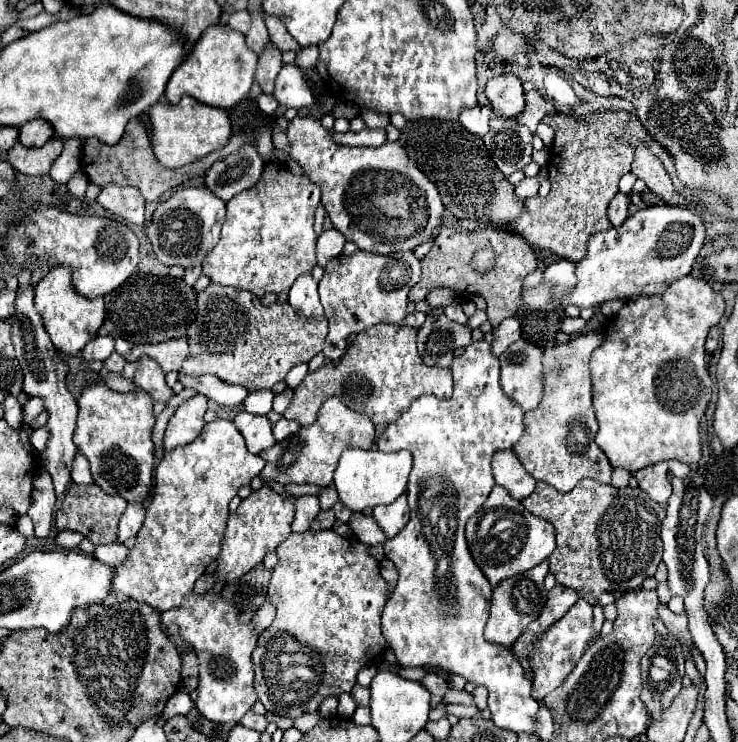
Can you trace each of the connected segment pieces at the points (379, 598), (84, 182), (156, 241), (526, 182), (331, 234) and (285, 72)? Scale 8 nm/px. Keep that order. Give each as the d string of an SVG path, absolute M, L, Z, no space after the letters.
M307 530L303 534L291 534L283 544L279 544L279 548L275 550L277 556L279 556L279 562L277 566L273 568L273 576L269 580L269 586L267 586L267 598L271 600L271 604L275 606L275 618L271 622L269 628L265 628L261 634L259 634L259 640L257 640L257 646L253 650L253 668L255 668L255 692L259 696L259 702L265 706L267 712L271 714L277 714L277 716L289 716L289 718L297 718L301 714L307 714L307 712L315 712L319 708L319 704L327 698L327 696L339 696L343 692L351 692L351 688L355 686L355 676L357 672L369 664L371 658L375 658L381 650L379 648L385 648L385 638L381 634L381 610L391 594L387 582L381 578L379 574L379 562L369 554L369 548L359 542L357 538L341 538L335 530L319 530L319 532L313 532L313 530Z
M79 170L79 172L75 172L75 176L67 182L67 188L69 188L69 192L73 194L73 196L85 196L85 190L87 190L87 186L89 186L89 180L87 180L87 176L83 174L83 170Z
M181 188L177 190L169 200L161 202L153 214L153 220L147 228L147 238L153 244L153 252L157 254L157 258L165 264L165 266L183 266L183 268L191 268L203 262L203 258L207 256L207 252L211 250L211 246L215 246L219 242L219 232L221 226L225 222L225 202L221 198L217 198L215 194L211 194L211 190L203 188Z
M541 170L537 176L533 176L533 178L523 178L517 186L515 186L515 194L519 196L519 198L531 198L531 196L535 196L537 194L537 190L539 190L539 184L541 184L541 180L543 180L543 176L545 176L545 170Z
M335 228L323 230L317 238L317 264L325 266L331 258L341 254L343 246L345 246L343 234L339 234Z
M283 64L276 82L274 97L285 108L307 108L315 104L315 98L309 90L303 72L295 64Z

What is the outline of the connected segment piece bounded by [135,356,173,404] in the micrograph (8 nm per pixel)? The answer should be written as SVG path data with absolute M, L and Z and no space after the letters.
M143 356L139 358L139 370L135 374L135 384L149 392L153 396L153 400L159 400L163 404L169 402L169 398L173 396L173 390L165 384L165 372L157 366L155 360Z

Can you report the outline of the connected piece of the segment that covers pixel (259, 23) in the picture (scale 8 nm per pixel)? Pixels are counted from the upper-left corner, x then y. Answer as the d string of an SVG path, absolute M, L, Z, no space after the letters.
M251 14L251 28L249 32L245 34L245 40L247 40L247 46L255 52L255 54L261 54L263 52L263 46L267 46L269 42L269 34L267 34L267 28L265 28L265 22L259 14Z

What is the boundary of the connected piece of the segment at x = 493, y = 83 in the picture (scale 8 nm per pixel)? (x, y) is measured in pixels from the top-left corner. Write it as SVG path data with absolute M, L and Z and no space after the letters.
M501 74L501 76L491 78L487 82L485 94L491 106L505 118L517 116L525 106L523 86L515 74Z

